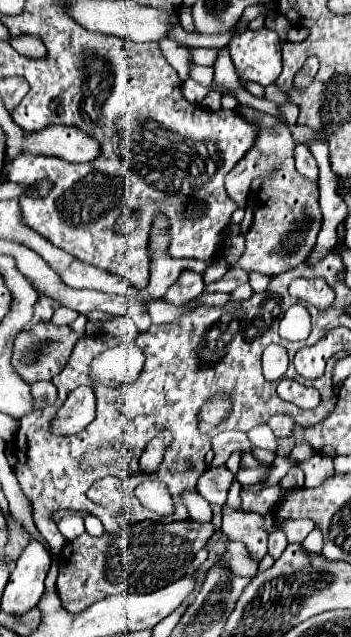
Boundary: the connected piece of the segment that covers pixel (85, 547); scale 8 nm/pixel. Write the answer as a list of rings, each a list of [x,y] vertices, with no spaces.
[[[142,521],[116,535],[90,537],[82,533],[66,543],[58,555],[58,597],[70,613],[80,613],[92,603],[118,593],[152,593],[168,583],[182,579],[192,565],[194,555],[214,535],[212,523]]]

